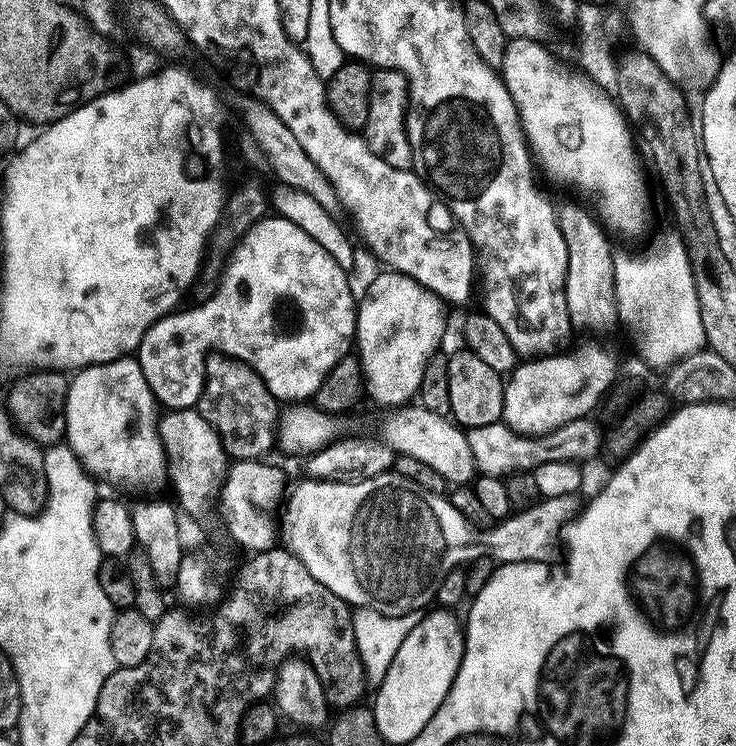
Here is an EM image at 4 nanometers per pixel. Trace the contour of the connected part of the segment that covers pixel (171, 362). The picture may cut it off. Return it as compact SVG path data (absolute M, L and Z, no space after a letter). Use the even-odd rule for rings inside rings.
M277 214L265 215L233 248L220 274L216 293L204 304L164 316L142 338L138 359L150 390L163 407L165 404L165 409L184 408L184 388L201 387L204 357L215 350L249 364L277 401L304 402L315 397L329 370L349 355L354 344L358 300L352 297L348 275L322 245L294 222Z

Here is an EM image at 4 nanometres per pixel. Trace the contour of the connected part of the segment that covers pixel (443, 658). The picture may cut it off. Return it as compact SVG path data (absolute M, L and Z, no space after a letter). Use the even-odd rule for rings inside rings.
M425 611L422 622L406 634L402 646L398 646L398 654L394 654L394 662L390 662L390 670L386 670L386 678L375 689L377 717L404 716L406 723L419 725L422 718L433 716L442 706L464 657L466 628L461 617L459 620L452 613L455 611L432 611Z

